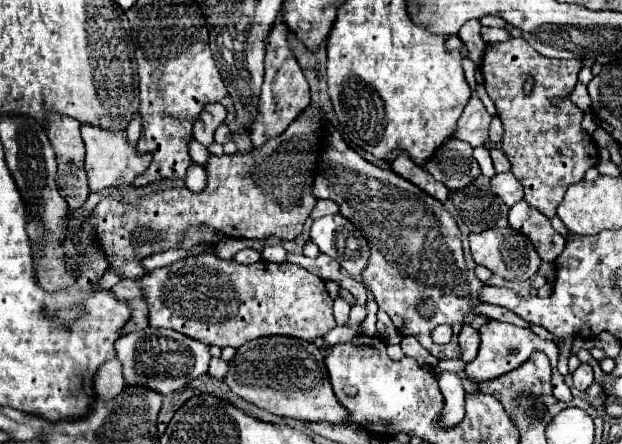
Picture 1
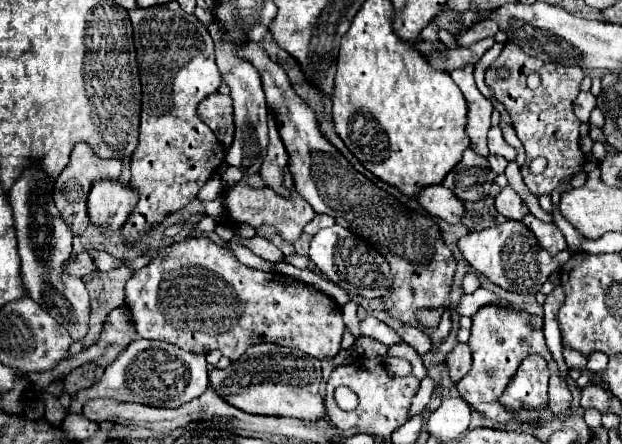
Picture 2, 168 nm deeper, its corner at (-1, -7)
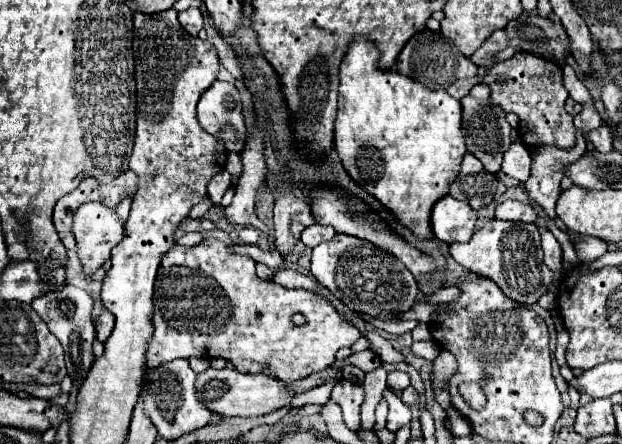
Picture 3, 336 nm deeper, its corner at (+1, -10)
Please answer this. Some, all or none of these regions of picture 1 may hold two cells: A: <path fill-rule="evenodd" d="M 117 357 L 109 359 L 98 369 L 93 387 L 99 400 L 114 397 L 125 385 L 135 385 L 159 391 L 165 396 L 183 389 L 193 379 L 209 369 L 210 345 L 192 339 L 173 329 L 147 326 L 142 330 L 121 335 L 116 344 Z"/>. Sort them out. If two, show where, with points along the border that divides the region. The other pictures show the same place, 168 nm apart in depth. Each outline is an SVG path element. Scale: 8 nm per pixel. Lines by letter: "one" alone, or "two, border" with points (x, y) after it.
A: two, border (116, 358), (121, 364), (125, 384)

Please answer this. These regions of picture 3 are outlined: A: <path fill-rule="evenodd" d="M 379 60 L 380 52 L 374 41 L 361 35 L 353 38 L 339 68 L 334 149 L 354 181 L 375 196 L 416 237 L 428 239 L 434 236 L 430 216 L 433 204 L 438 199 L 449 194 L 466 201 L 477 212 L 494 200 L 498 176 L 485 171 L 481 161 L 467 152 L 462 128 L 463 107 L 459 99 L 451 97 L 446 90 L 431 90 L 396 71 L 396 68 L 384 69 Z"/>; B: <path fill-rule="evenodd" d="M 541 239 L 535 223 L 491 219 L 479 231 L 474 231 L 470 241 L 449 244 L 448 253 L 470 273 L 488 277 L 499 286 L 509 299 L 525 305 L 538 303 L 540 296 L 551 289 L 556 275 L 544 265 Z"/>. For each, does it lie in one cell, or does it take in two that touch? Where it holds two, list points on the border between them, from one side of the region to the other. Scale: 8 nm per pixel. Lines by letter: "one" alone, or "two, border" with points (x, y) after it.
A: two, border (467, 153), (460, 161), (458, 172), (449, 186), (448, 193)
B: one

